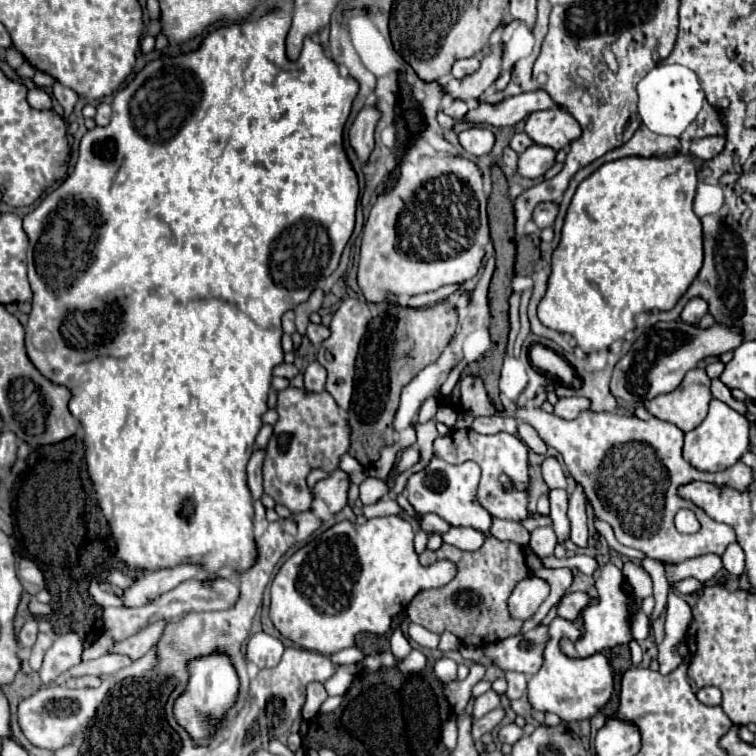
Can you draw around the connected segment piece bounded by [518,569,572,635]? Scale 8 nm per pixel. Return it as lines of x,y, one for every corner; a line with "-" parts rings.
534,569
532,571
532,575
534,577
540,577
542,581
546,581
548,585
550,585
550,595
546,597
546,601
540,605
540,609
536,611
536,615
534,615
534,619
530,619
530,621
526,621
523,624
520,632
518,634
524,634
532,629
532,627
536,627
546,615
548,615
548,611
556,605
556,601
564,595
564,591
570,587
570,583
572,583
572,571
570,569

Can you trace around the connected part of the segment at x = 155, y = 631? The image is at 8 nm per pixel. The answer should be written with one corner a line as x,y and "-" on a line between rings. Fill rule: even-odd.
152,623
150,627
142,629
138,635
132,635
130,639
122,641
120,645
112,645
108,649
108,653
120,653
120,655
126,655
130,657
130,661
138,661
140,657
144,657
154,645
156,641
160,639
162,635
162,629
164,629
166,623

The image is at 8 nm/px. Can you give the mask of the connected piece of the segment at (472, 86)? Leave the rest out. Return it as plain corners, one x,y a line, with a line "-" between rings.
494,47
494,51
482,59
482,65
476,73
466,75
464,79
452,79
442,85
442,93
460,101
476,101
490,85
494,85
502,65
502,47

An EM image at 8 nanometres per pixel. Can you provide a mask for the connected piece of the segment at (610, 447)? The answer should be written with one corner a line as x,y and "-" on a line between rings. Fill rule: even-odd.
472,375
460,381
460,399
464,411
472,413
474,417
512,415
518,421
530,423
546,445
562,453
568,473
584,489
584,495
594,509
594,517
606,521
614,529
614,535
622,545
634,547
642,551
646,557
656,559
660,563
682,563
686,559
706,553
722,555
726,547
736,541
734,527
710,519
704,509
690,503
688,499
682,499
678,495
678,487
692,481
704,481
718,487
746,491
748,485
754,481
754,471
750,471
750,467
746,467
742,461
714,475
694,469
682,457
684,433
672,423
660,421
656,417
640,421
632,415
592,413
592,411
582,411
576,419
566,421
566,419
558,419
556,415
544,413
538,407
518,407
516,413
498,413
486,395
482,379
-
608,451
616,453
610,455
610,471
602,467
-
612,457
616,457
616,463
612,463
-
678,509
692,509
696,513
700,521
698,533
682,535
676,531
674,515

